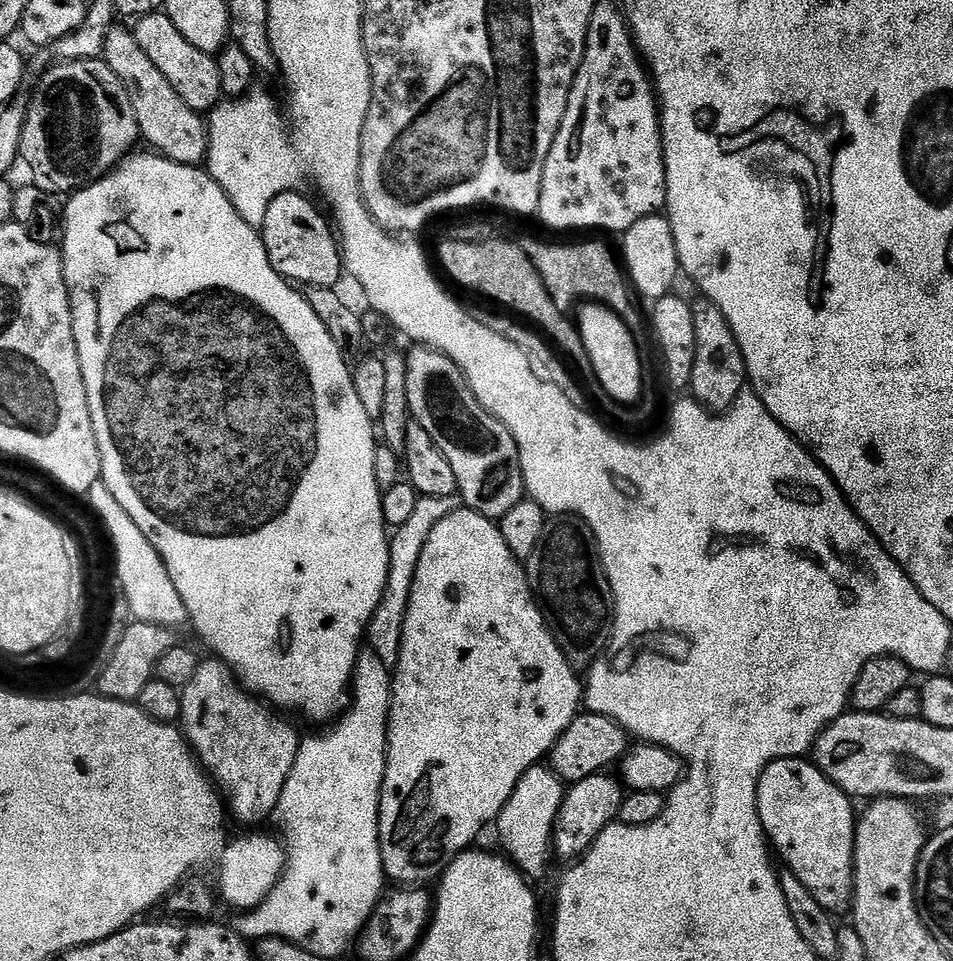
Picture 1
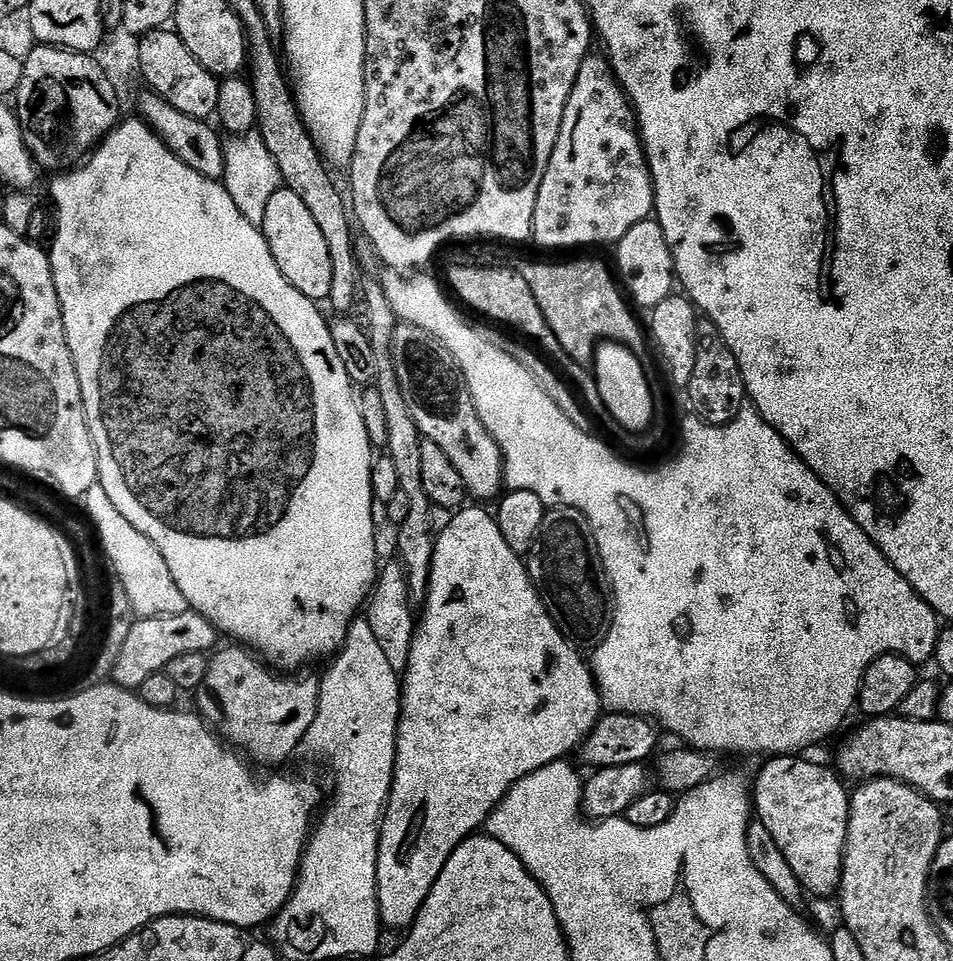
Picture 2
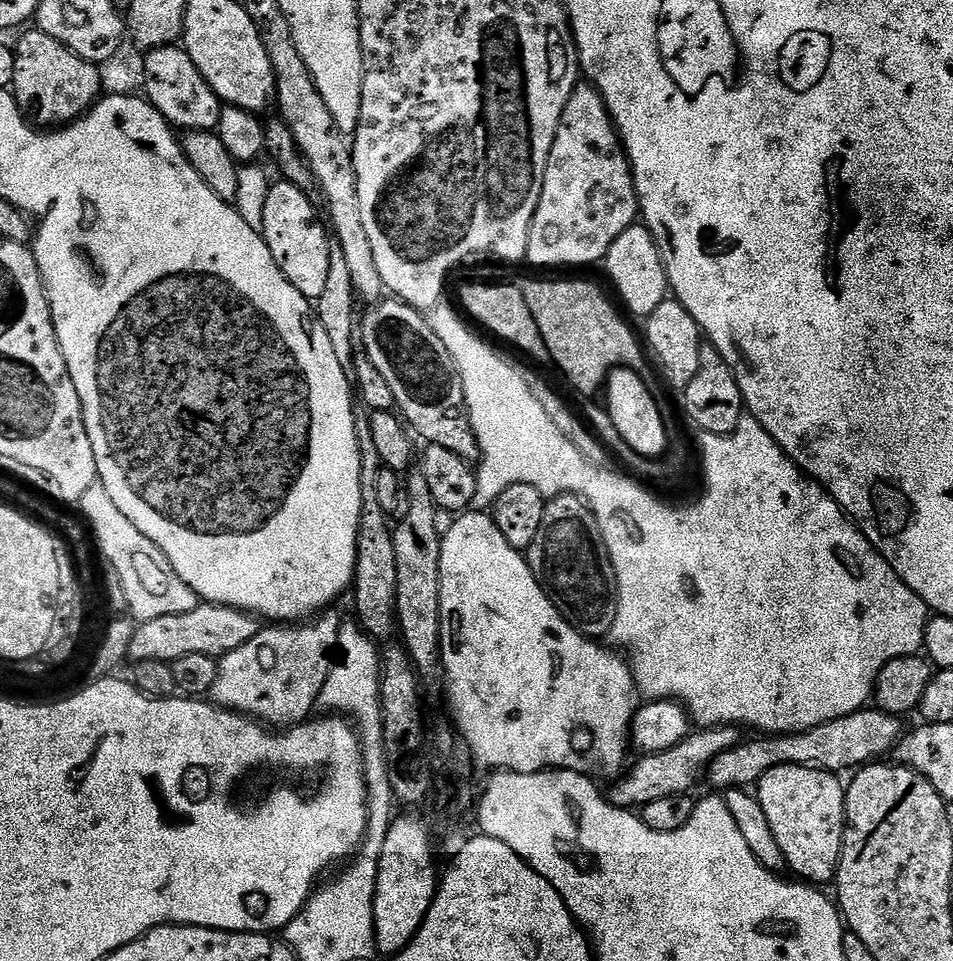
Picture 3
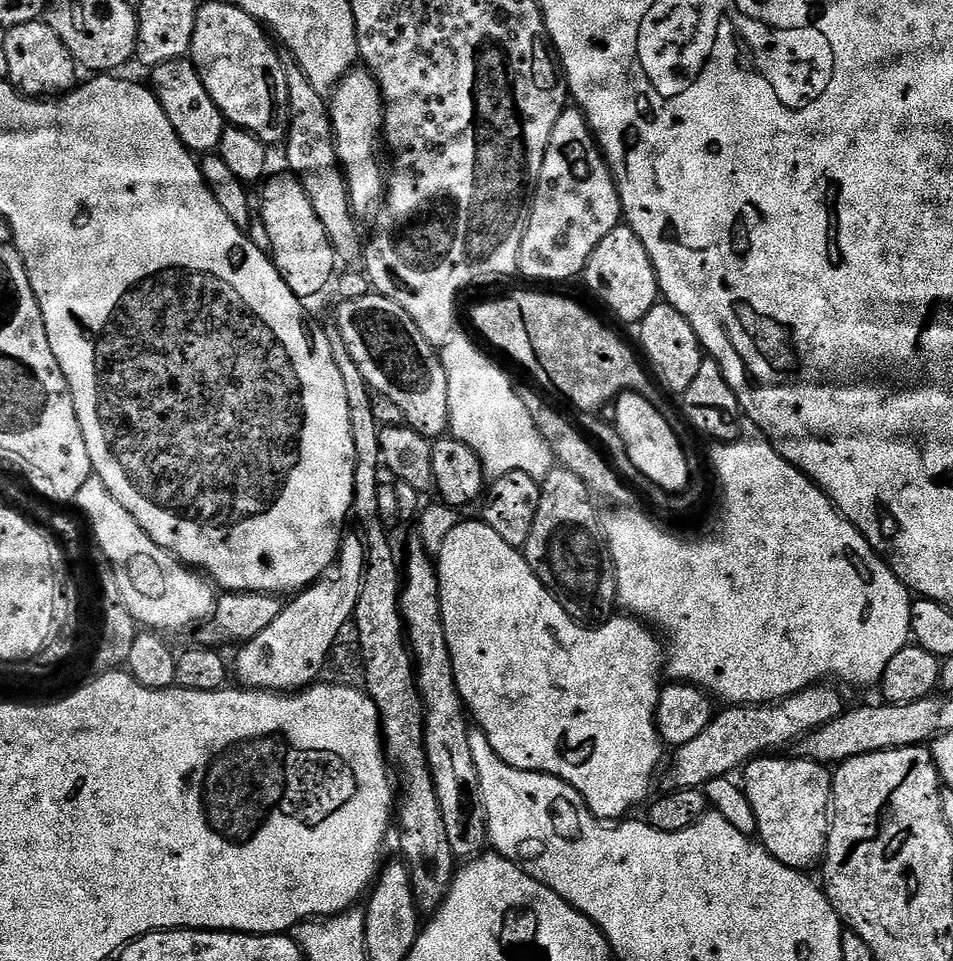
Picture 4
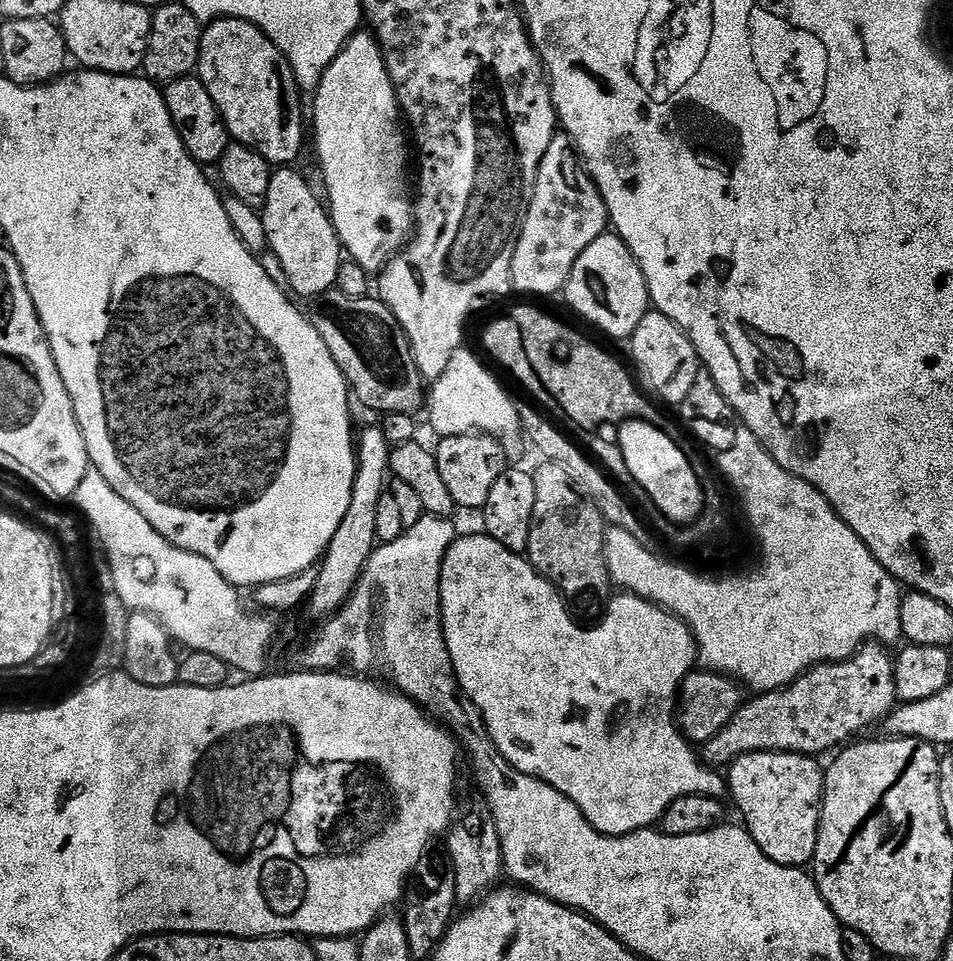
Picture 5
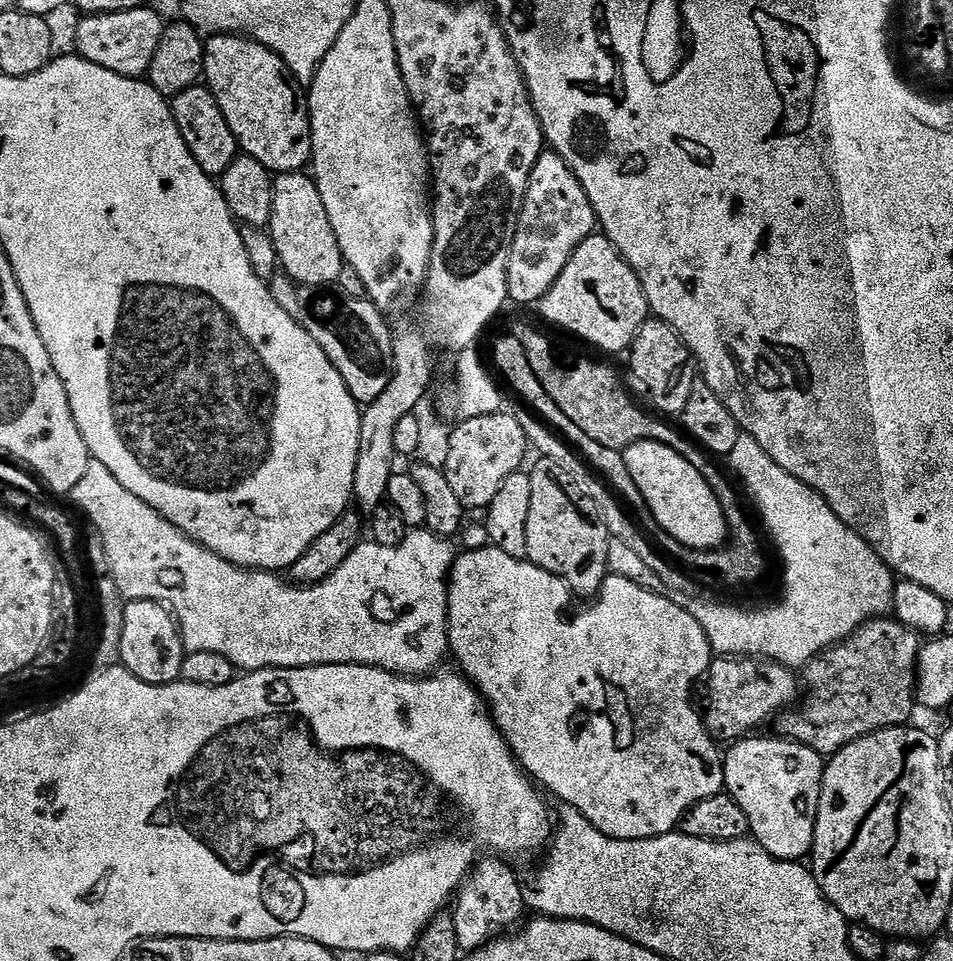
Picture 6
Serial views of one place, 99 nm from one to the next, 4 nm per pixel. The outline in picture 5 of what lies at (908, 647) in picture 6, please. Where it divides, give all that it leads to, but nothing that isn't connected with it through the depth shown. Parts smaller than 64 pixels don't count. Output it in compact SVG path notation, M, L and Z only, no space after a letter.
M879 642L863 644L848 660L835 660L832 664L817 664L815 668L801 674L794 683L772 692L753 695L752 701L741 703L740 709L722 726L722 731L714 734L710 742L703 745L702 759L709 766L731 766L738 758L751 752L793 752L803 756L820 758L823 752L831 753L849 742L855 741L867 728L884 721L893 708L897 707L896 665L894 656L885 645Z

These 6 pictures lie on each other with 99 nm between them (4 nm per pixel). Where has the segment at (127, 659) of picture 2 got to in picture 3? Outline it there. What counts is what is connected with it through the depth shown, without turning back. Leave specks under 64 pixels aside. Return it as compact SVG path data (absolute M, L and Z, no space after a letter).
M200 602L194 610L186 614L170 614L166 618L143 621L130 638L128 660L133 665L138 665L155 660L171 662L186 658L186 654L206 654L219 658L225 652L238 650L238 646L250 642L250 638L254 638L254 634L258 634L261 627L261 621L250 612L227 608L221 604Z

